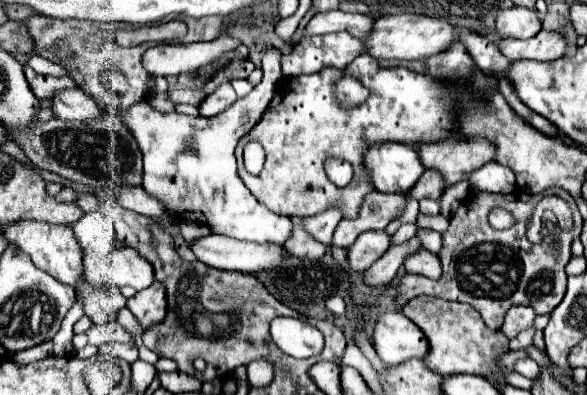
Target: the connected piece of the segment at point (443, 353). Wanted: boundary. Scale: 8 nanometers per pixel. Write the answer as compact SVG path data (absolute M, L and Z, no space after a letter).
M420 295L410 299L404 305L402 313L410 321L414 321L428 337L430 351L424 363L428 369L440 375L458 375L458 373L470 373L480 377L494 375L500 369L498 357L510 351L508 337L502 331L488 329L486 323L480 319L480 313L472 305Z

